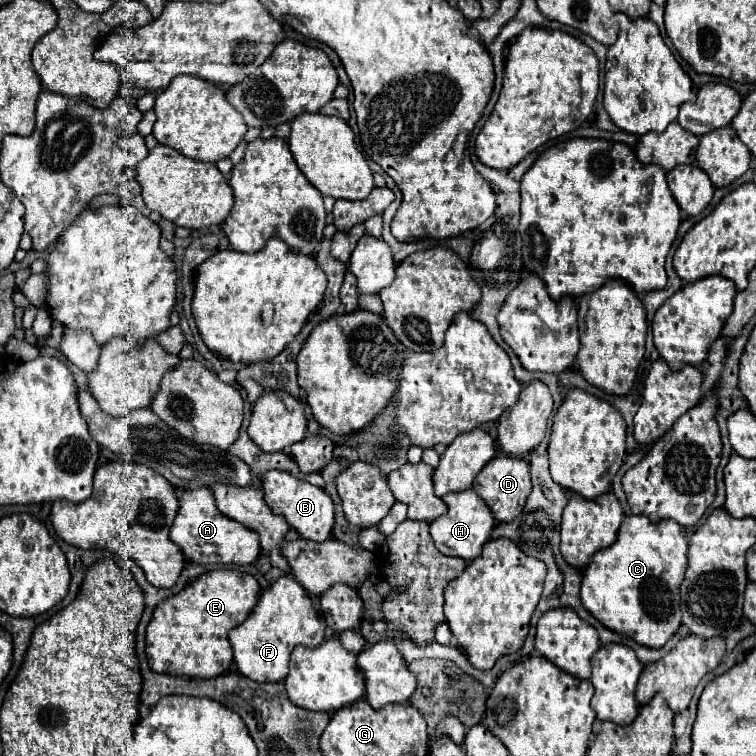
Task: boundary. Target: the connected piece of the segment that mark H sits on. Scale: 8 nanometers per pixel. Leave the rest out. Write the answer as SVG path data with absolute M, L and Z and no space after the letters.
M473 489L447 493L443 501L447 503L449 511L431 523L431 537L435 541L435 547L445 555L455 555L465 561L477 559L481 555L481 547L485 545L485 541L489 541L489 535L495 527L495 517L491 515L491 509L487 509L487 503L483 503L483 499L479 499Z

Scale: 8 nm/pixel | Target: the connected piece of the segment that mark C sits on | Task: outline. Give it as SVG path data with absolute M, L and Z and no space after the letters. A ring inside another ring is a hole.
M625 515L617 531L615 543L603 551L597 551L591 557L591 563L583 569L581 603L607 629L623 633L633 641L637 641L639 645L663 647L665 641L681 625L679 585L683 581L685 569L687 569L687 541L679 523L675 523L673 519L651 523L645 515Z

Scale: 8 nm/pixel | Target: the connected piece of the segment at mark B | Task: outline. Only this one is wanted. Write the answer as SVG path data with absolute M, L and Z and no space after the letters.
M275 469L275 471L263 473L263 477L261 477L261 489L265 493L265 503L271 507L271 511L275 511L277 515L283 515L287 519L287 523L295 531L299 531L299 535L303 539L325 541L325 539L331 537L335 511L333 511L331 497L321 487L315 487L315 485L311 485L307 481L301 481L301 479L293 477L287 471L283 473L283 471Z

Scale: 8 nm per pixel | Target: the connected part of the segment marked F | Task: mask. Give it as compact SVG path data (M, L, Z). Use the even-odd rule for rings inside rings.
M279 577L267 587L243 625L229 631L237 669L255 681L281 681L289 671L289 655L295 645L317 647L325 641L325 623L313 609L307 591L291 577Z

